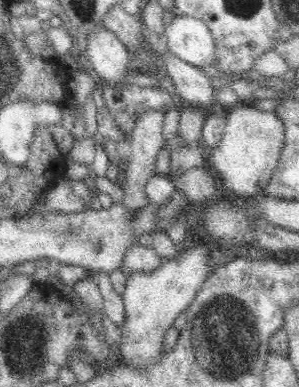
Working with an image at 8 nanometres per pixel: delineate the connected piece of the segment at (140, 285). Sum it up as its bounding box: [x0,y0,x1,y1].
[118,245,212,367]

